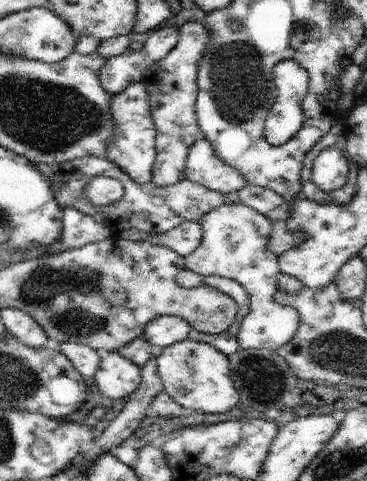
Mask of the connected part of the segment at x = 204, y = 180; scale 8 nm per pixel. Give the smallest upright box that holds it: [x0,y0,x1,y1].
[185,136,247,194]

